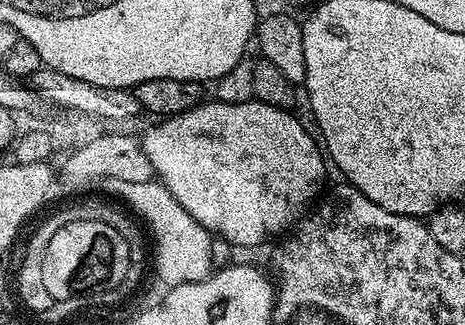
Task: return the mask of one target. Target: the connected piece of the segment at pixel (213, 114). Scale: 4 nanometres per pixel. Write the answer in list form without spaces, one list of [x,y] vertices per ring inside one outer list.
[[[203,100],[188,112],[155,121],[158,123],[148,127],[140,141],[148,160],[152,160],[157,181],[176,196],[180,208],[184,208],[192,220],[234,246],[258,246],[273,234],[289,231],[323,189],[322,177],[327,166],[323,151],[315,135],[310,135],[294,116],[291,111],[272,108],[257,100],[244,104]]]

